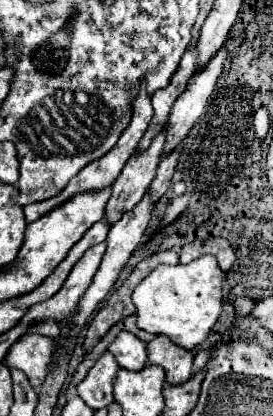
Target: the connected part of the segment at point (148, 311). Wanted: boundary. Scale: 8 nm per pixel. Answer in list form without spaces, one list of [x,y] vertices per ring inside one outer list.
[[[203,255],[187,265],[159,265],[137,285],[131,295],[137,309],[139,329],[153,335],[165,335],[175,345],[183,345],[183,349],[197,347],[209,335],[221,315],[223,275],[225,273],[211,255]]]

